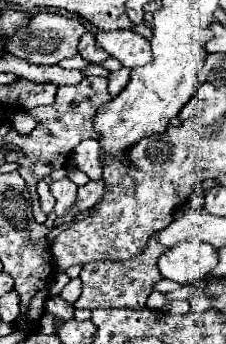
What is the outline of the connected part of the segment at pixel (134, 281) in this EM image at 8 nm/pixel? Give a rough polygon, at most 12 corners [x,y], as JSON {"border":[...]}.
{"border":[[165,246],[129,264],[89,262],[75,308],[145,308]]}

